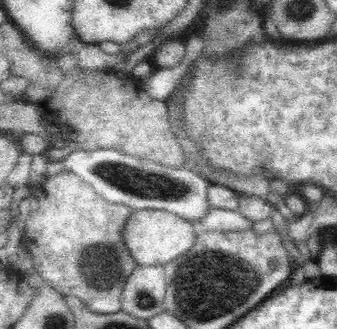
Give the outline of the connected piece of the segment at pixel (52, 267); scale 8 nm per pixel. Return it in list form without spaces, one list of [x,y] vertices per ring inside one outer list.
[[[60,171],[30,188],[39,208],[25,217],[23,240],[38,274],[62,295],[80,297],[95,313],[115,313],[121,309],[120,296],[136,263],[122,238],[122,228],[133,210],[110,203],[84,180]]]

